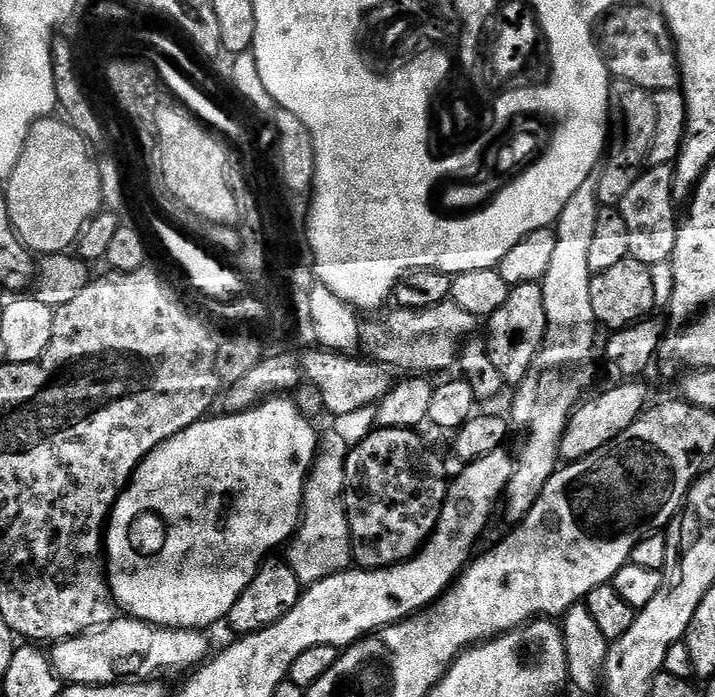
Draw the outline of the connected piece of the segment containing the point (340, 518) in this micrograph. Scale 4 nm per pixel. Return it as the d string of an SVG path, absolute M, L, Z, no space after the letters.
M334 430L323 433L322 447L308 474L300 526L286 548L287 562L294 574L298 574L301 585L307 586L336 572L343 572L353 563L352 531L344 509L344 459L348 456L349 447Z

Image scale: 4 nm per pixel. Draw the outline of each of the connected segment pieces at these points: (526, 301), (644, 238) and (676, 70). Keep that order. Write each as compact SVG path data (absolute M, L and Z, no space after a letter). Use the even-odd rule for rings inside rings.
M543 283L523 284L511 289L506 302L502 302L502 306L498 306L498 310L487 317L486 324L486 343L490 356L494 358L494 366L498 366L505 385L519 386L525 383L537 367L538 357L544 346L544 335L548 329Z
M652 166L649 172L641 171L626 190L626 198L618 201L622 218L626 218L626 230L630 233L630 257L649 266L671 261L676 245L678 219L672 190L674 172L668 166Z
M655 7L612 9L598 28L600 56L608 68L609 77L634 82L653 94L671 92L682 84L680 62L676 54L676 41L668 24Z

